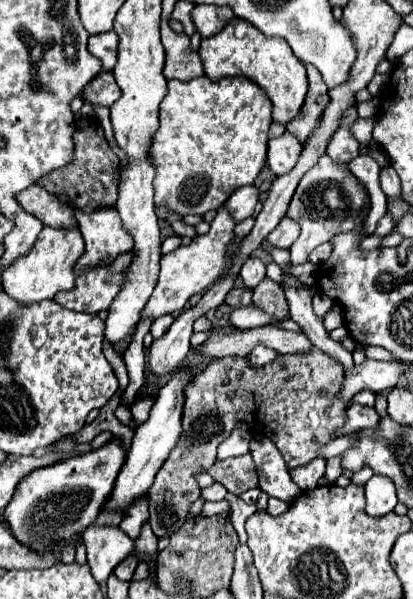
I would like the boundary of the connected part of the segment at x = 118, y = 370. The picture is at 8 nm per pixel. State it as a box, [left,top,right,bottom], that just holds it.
[103,339,129,396]

